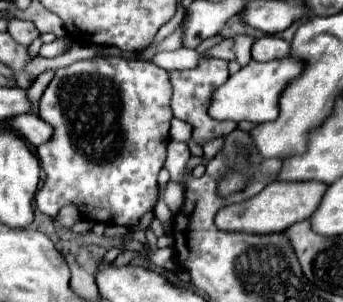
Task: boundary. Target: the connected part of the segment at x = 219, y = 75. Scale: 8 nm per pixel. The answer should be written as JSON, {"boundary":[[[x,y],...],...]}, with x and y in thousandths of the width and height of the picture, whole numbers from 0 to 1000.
{"boundary":[[[586,192],[580,212],[557,232],[499,232],[493,238],[493,265],[499,265],[499,285],[504,285],[504,318],[499,318],[499,364],[504,364],[504,384],[557,411],[563,417],[563,444],[557,457],[592,483],[598,470],[609,464],[627,464],[638,450],[656,450],[668,444],[673,430],[691,424],[685,404],[668,404],[668,397],[627,397],[609,384],[609,344],[615,344],[615,318],[621,305],[656,278],[668,258],[668,225],[662,225],[662,205],[656,199],[627,199],[627,192]]]}

